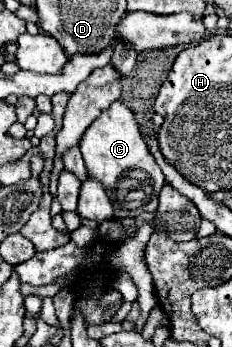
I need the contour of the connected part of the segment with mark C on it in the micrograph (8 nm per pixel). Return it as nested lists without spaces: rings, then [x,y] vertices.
[[[114,101],[102,115],[86,129],[80,151],[88,169],[88,175],[102,183],[106,189],[106,195],[112,203],[114,217],[136,217],[144,211],[156,211],[158,209],[158,195],[164,185],[164,173],[156,165],[142,133],[140,125],[134,117],[134,113],[122,103]]]

